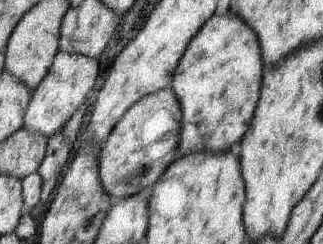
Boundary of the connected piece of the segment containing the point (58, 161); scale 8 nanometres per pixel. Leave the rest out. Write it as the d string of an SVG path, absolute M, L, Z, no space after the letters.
M87 105L78 108L78 112L66 122L64 128L58 130L58 134L47 138L47 148L44 160L38 168L38 174L42 178L42 193L40 194L40 202L29 211L30 216L39 222L39 216L42 216L48 210L48 204L52 200L54 188L58 186L58 178L62 174L62 168L66 166L70 152L74 148L74 142L77 140L78 132L82 128L82 118L87 114Z

